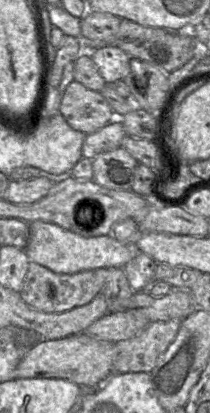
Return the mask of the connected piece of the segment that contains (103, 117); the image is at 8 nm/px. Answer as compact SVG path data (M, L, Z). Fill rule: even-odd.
M75 80L65 90L60 113L72 129L86 135L98 131L116 118L100 92L90 90Z

